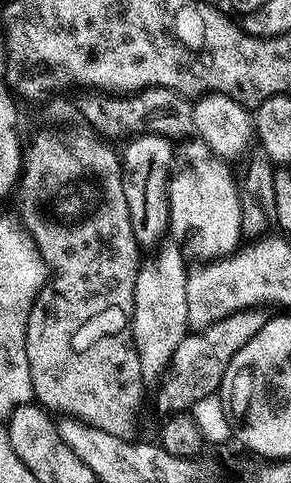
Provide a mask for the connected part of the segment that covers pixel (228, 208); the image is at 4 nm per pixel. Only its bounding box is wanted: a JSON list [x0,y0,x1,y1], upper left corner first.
[168,138,242,261]

